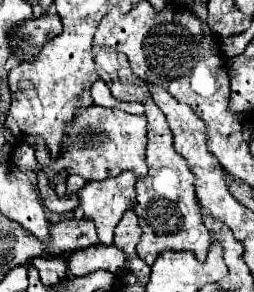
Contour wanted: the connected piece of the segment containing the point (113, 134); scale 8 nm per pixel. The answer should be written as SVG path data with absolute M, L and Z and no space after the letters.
M92 105L92 109L84 109L84 113L76 113L76 121L68 123L68 141L64 141L64 153L58 159L52 159L48 149L44 149L44 145L36 145L36 159L40 169L46 173L46 177L50 179L50 185L56 185L56 177L62 173L66 175L80 175L86 181L100 181L100 179L108 179L110 175L118 175L122 171L132 171L136 177L142 177L148 173L146 169L146 117L144 115L130 115L124 113L120 109L106 109L106 107L98 107Z

